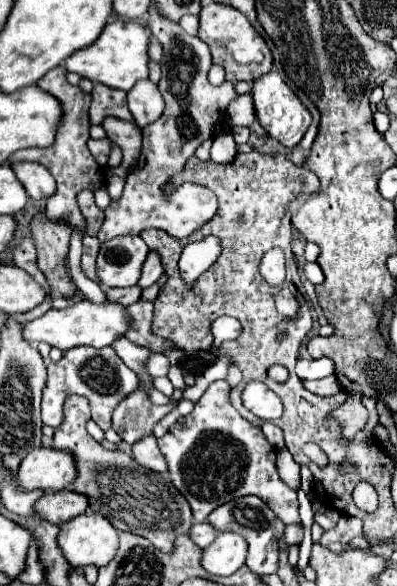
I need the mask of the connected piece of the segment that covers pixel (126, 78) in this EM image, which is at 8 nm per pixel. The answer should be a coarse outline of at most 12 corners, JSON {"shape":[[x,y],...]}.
{"shape":[[115,20],[65,68],[129,92],[147,78],[145,28]]}

